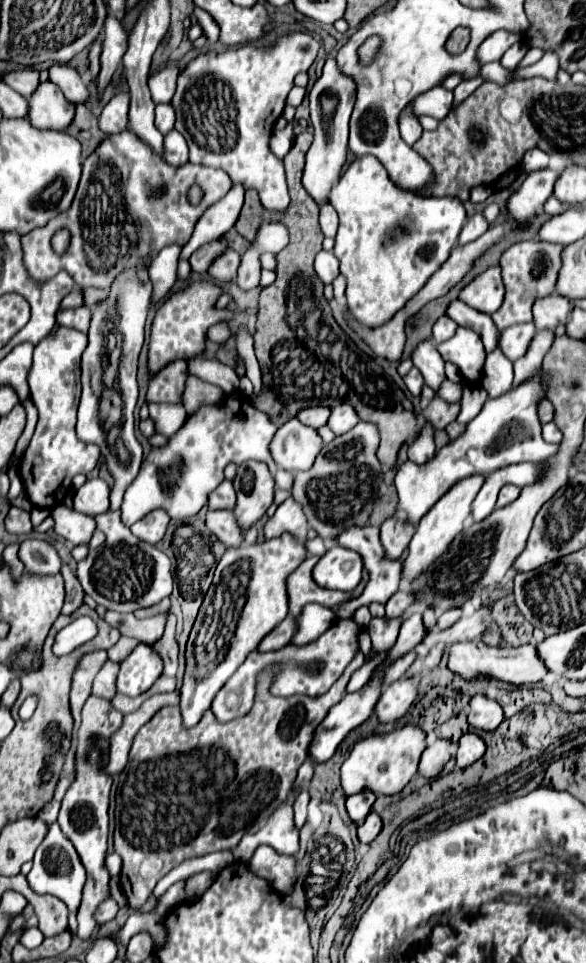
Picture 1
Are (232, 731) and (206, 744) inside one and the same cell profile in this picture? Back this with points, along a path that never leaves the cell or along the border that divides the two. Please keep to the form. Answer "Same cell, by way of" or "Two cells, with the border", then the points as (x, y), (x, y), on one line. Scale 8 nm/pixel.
Same cell, by way of (216, 729)

